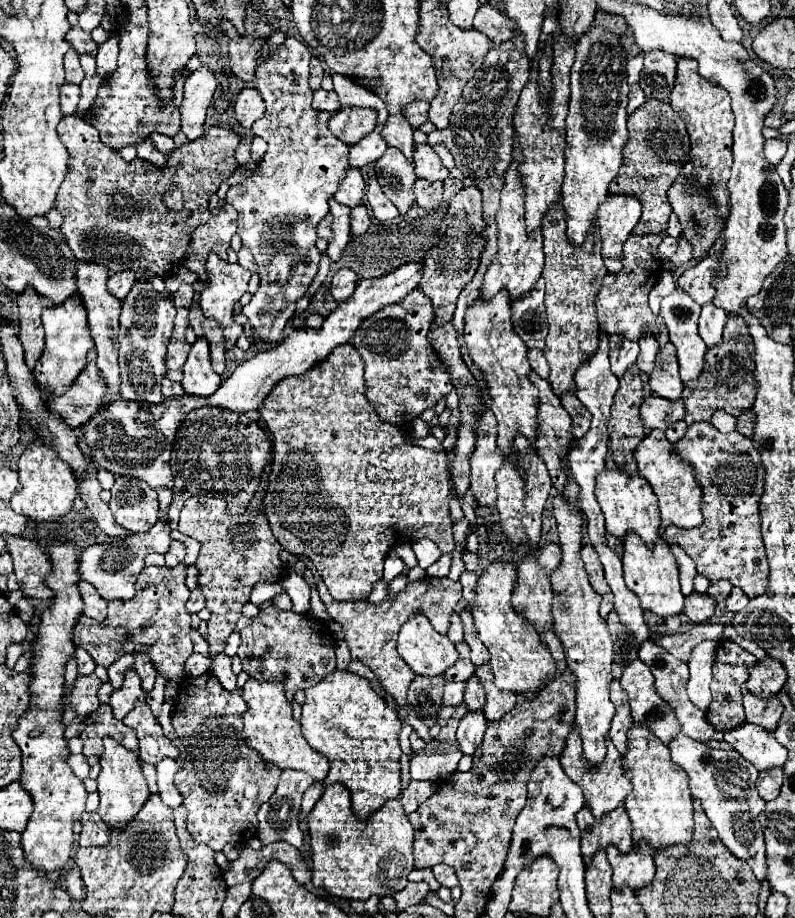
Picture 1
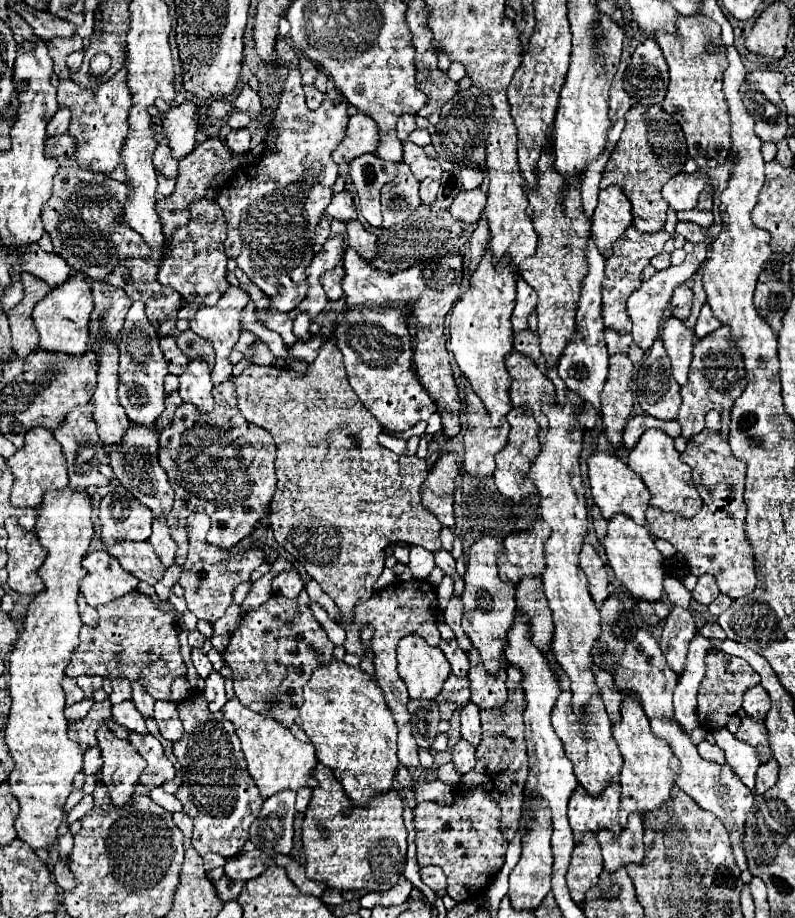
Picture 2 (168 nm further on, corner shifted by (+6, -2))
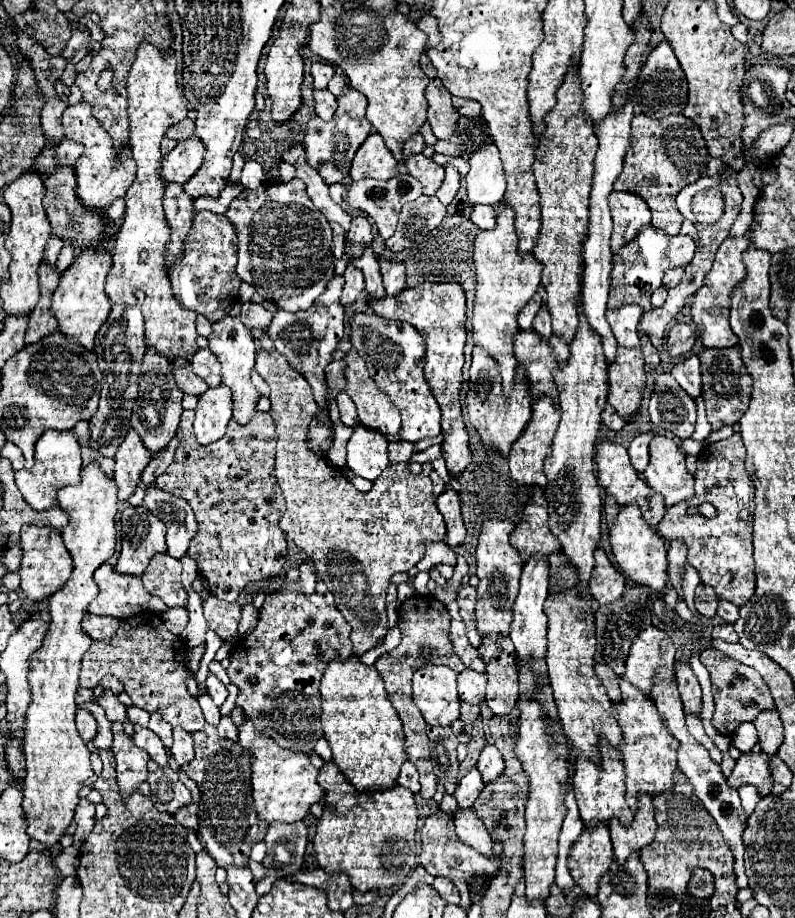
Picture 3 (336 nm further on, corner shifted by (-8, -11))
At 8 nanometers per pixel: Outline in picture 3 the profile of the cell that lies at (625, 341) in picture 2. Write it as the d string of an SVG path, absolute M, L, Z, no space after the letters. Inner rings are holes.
M625 305L619 307L619 311L607 309L607 323L611 325L611 331L621 347L641 347L637 335L641 313L643 309L639 305Z

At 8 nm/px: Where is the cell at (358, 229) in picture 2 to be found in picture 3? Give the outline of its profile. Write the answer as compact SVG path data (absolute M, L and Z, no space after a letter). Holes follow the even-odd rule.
M379 261L379 263L381 263L381 275L383 275L387 295L399 295L399 291L407 289L405 283L407 271L403 263L393 263L393 261Z

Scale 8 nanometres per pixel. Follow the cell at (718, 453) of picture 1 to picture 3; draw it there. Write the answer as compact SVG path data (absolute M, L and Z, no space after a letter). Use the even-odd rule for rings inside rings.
M739 433L729 439L705 445L697 457L695 473L695 495L687 499L685 507L669 507L657 531L667 541L683 541L689 547L687 561L699 571L701 581L711 585L721 599L731 601L741 607L755 591L755 571L753 571L753 545L751 545L751 519L755 505L755 487L745 471L745 447ZM701 503L711 503L717 515L707 519L697 513L689 513Z

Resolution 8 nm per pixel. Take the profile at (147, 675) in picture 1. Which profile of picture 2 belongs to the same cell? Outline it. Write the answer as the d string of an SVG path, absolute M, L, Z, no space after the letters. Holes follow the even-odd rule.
M135 680L133 682L133 700L135 700L135 706L137 710L143 714L143 716L153 716L153 696L143 688L141 680Z

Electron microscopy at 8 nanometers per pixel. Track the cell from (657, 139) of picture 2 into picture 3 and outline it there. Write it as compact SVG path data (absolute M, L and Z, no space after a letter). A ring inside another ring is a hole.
M635 115L631 121L631 139L633 145L627 149L623 171L615 181L615 191L629 191L643 197L653 213L653 225L667 235L677 235L683 215L675 205L675 197L683 187L695 183L705 173L709 161L701 129L683 115L669 115L665 119Z

